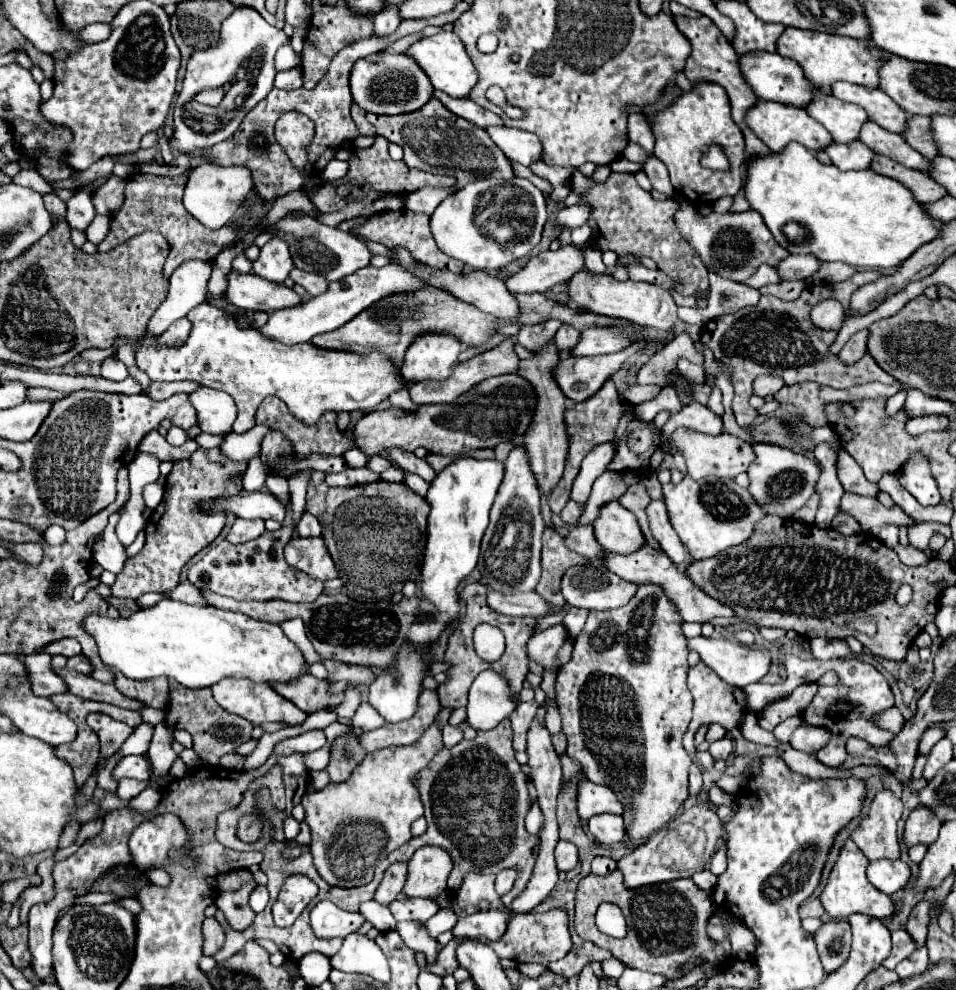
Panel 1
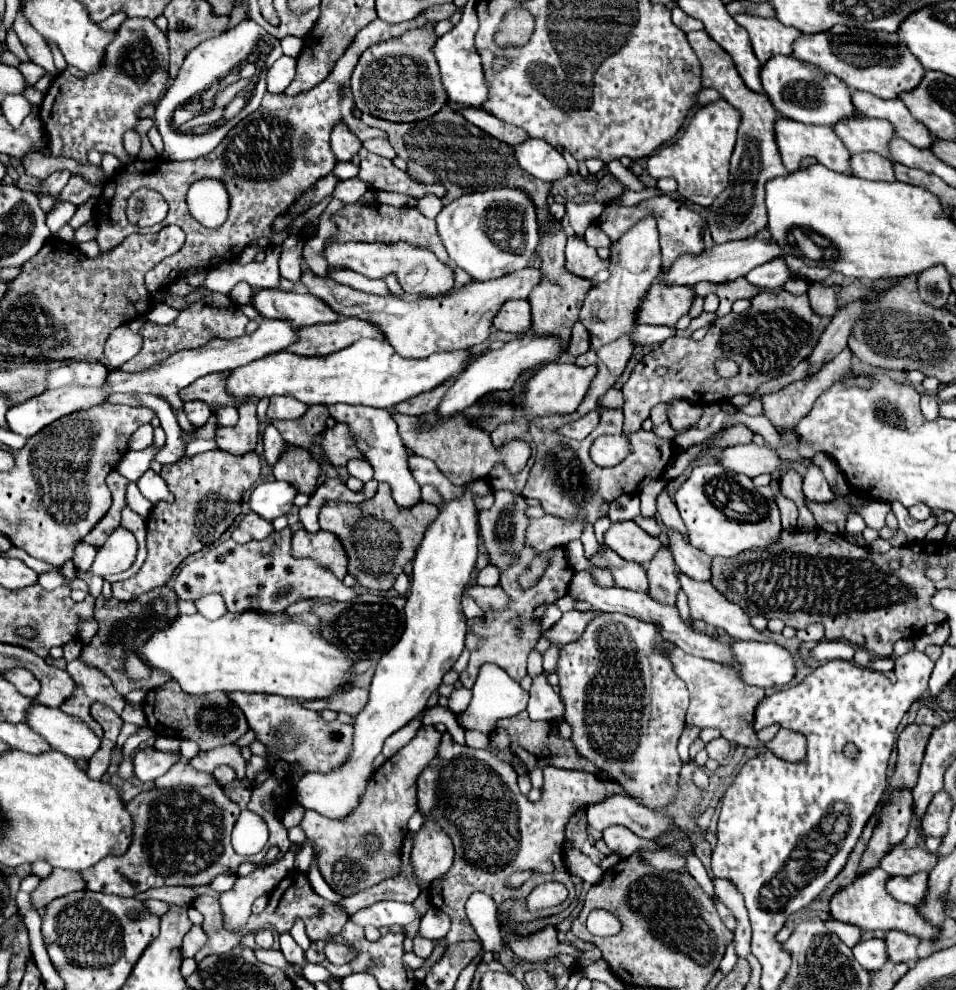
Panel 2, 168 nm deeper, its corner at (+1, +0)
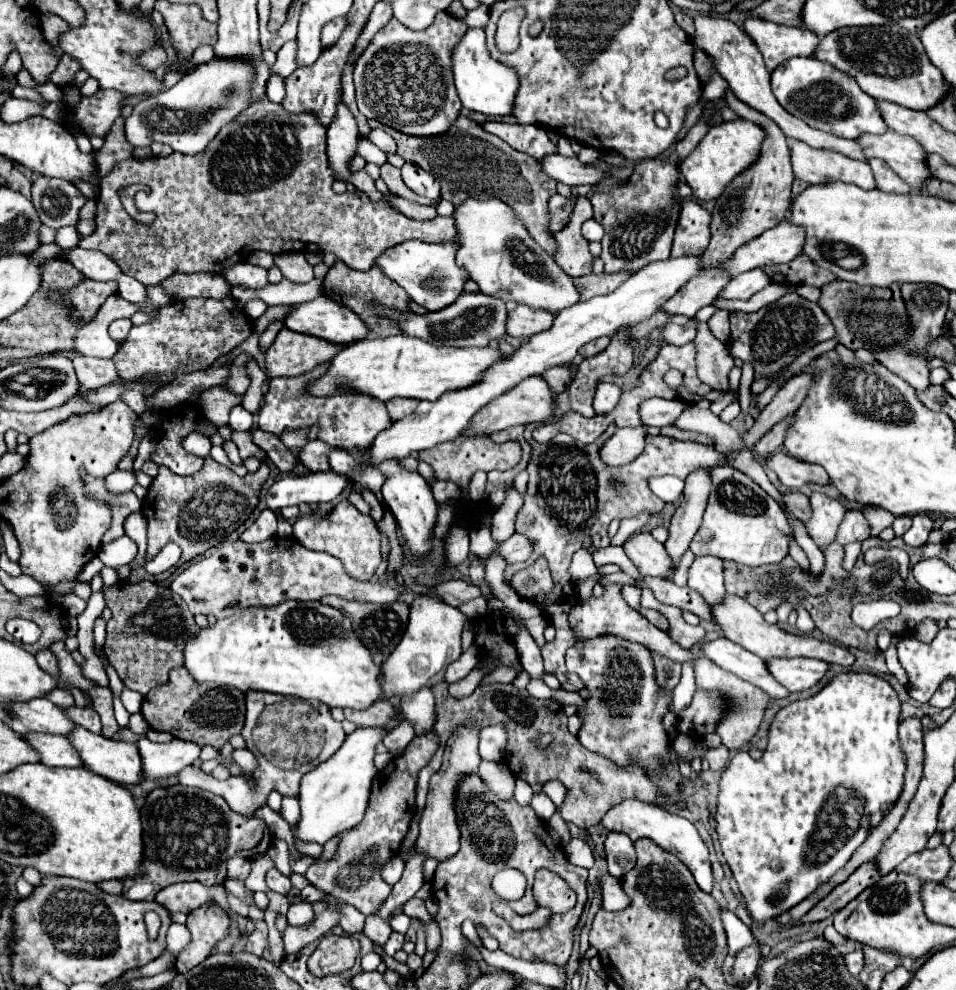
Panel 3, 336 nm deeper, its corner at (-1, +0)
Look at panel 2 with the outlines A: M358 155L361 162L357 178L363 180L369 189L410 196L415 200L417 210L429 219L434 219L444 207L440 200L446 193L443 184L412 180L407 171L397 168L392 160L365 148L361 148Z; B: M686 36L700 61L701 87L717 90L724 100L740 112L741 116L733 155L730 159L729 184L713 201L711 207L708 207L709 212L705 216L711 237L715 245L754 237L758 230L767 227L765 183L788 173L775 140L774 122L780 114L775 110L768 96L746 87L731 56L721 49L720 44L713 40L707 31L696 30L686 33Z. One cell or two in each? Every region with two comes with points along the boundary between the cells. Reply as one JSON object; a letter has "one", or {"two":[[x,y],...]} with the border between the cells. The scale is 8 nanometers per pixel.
{"A":{"two":[[440,198],[434,193],[428,192],[414,199]]},"B":"one"}

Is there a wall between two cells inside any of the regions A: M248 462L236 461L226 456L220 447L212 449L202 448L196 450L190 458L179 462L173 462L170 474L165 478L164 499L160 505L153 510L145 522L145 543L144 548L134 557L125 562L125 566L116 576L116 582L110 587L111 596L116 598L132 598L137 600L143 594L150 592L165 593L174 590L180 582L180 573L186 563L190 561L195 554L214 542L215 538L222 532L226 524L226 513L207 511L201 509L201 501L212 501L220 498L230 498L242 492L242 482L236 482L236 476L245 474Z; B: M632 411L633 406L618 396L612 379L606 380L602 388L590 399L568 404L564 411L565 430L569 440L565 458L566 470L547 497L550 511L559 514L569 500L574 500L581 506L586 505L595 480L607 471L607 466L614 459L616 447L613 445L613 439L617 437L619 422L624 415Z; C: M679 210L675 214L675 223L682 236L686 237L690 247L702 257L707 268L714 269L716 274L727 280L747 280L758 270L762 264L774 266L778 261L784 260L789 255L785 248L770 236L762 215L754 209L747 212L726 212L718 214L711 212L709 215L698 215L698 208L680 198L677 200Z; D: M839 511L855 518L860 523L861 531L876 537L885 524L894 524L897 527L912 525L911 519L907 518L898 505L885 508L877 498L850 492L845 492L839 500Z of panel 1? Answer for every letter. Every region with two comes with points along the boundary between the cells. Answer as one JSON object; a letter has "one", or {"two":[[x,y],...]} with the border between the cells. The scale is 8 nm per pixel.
{"A":"one","B":{"two":[[612,441],[598,443],[581,460],[577,476],[572,482],[571,499]]},"C":"one","D":"one"}

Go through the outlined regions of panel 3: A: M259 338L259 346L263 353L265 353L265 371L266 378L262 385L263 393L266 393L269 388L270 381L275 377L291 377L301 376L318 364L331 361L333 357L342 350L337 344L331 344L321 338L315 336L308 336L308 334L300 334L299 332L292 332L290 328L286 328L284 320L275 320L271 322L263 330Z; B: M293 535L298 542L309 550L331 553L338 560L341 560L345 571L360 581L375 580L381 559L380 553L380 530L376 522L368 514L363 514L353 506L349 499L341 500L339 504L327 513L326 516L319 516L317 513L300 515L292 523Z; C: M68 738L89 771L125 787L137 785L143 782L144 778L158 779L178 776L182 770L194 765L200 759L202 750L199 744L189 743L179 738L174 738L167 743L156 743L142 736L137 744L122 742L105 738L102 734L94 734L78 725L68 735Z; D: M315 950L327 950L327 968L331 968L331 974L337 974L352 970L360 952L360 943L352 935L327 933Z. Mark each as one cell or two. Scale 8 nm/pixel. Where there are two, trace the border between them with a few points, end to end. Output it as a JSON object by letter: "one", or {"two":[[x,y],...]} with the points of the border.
{"A":{"two":[[284,327],[276,334],[266,353]]},"B":"one","C":{"two":[[136,744],[141,758],[143,774],[146,777]]},"D":"one"}

